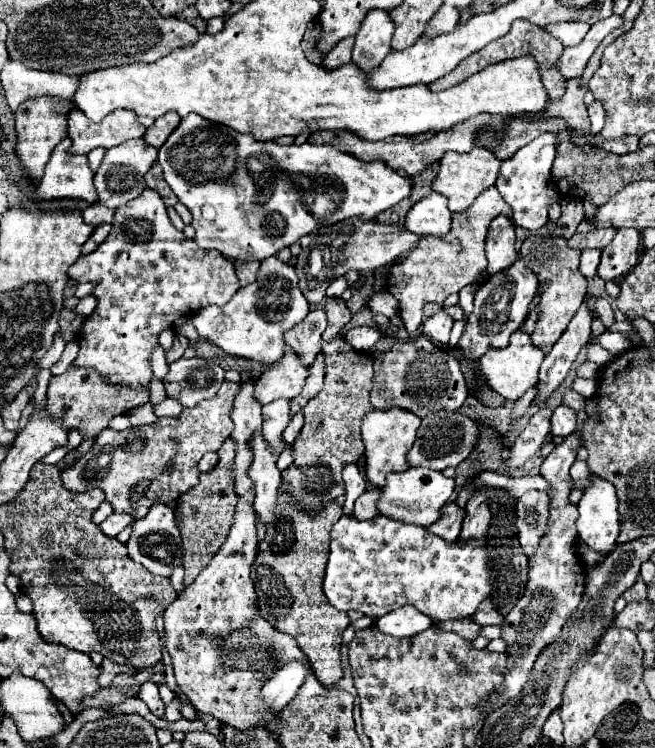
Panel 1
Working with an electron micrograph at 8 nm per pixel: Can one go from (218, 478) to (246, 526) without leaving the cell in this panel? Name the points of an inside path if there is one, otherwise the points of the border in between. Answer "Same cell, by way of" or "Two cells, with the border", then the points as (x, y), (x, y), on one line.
Two cells, with the border (223, 541), (226, 541), (230, 533), (235, 514), (235, 505), (237, 504), (233, 487), (234, 479), (231, 479), (231, 465), (234, 463), (235, 456)

